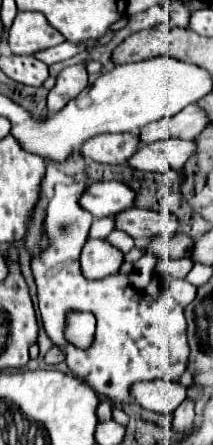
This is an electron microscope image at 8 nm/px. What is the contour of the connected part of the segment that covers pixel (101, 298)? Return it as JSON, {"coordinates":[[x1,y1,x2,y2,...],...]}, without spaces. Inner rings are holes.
{"coordinates":[[90,180,54,186,54,198,48,202,44,220,50,248,40,258,32,260,32,272,38,286,38,308,50,340,66,350,68,368,84,378,96,392,116,402,130,402,128,388,134,382,156,378,178,382,180,374,186,370,190,352,186,342,186,320,182,306,164,290,160,278,156,278,156,290,150,288,150,294,138,290,132,278,122,274,112,274,102,280,82,278,78,256,88,238,92,214,78,206,78,198,88,184],[71,310,90,311,96,316,98,326,90,348,78,348,64,338,66,317]]}

